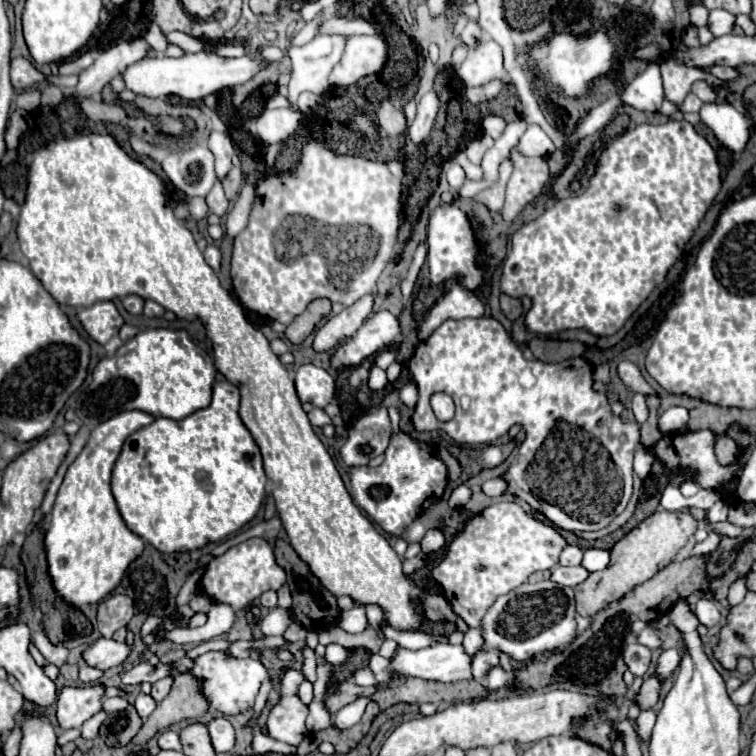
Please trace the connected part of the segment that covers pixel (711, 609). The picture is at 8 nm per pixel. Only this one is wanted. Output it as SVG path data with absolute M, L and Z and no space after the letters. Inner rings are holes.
M700 600L700 624L712 628L718 624L718 620L720 620L718 606L710 600Z

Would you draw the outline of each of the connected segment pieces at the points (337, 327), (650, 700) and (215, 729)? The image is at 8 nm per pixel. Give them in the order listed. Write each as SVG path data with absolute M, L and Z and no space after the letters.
M364 296L360 298L354 306L344 308L340 314L330 316L328 322L316 332L314 336L314 350L316 352L330 352L336 346L340 346L346 338L350 338L368 318L368 314L372 312L372 296Z
M650 676L648 680L644 680L644 684L640 688L640 694L638 694L638 702L640 702L642 710L648 710L656 704L658 690L660 690L660 682L656 680L656 676Z
M222 716L222 718L214 718L208 724L210 730L210 738L212 738L212 746L214 750L220 752L230 752L234 746L234 728L232 724Z

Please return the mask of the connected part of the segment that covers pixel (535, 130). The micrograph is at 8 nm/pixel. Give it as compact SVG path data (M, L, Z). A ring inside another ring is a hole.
M528 126L528 130L522 134L516 150L522 152L524 156L548 156L556 148L540 126Z

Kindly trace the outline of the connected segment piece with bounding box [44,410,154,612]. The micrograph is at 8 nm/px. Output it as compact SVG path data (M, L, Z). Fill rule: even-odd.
M126 410L108 418L92 430L86 446L64 474L50 514L50 526L44 534L44 548L54 590L80 612L84 612L84 606L106 600L122 582L128 566L144 552L144 540L128 530L120 516L110 490L110 476L124 440L152 422L154 416L140 410Z

